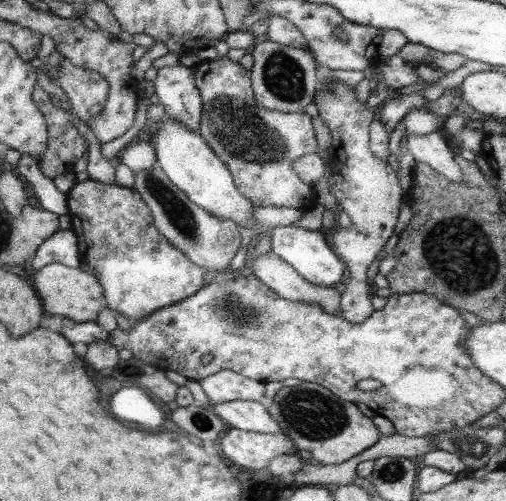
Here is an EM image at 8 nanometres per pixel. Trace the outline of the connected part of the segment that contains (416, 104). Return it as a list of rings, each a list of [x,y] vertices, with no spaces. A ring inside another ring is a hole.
[[[420,92],[408,94],[408,96],[391,96],[384,103],[386,105],[381,108],[382,116],[380,116],[380,121],[386,126],[388,134],[394,130],[395,126],[403,120],[406,114],[412,110],[427,110],[428,106],[428,100]]]

